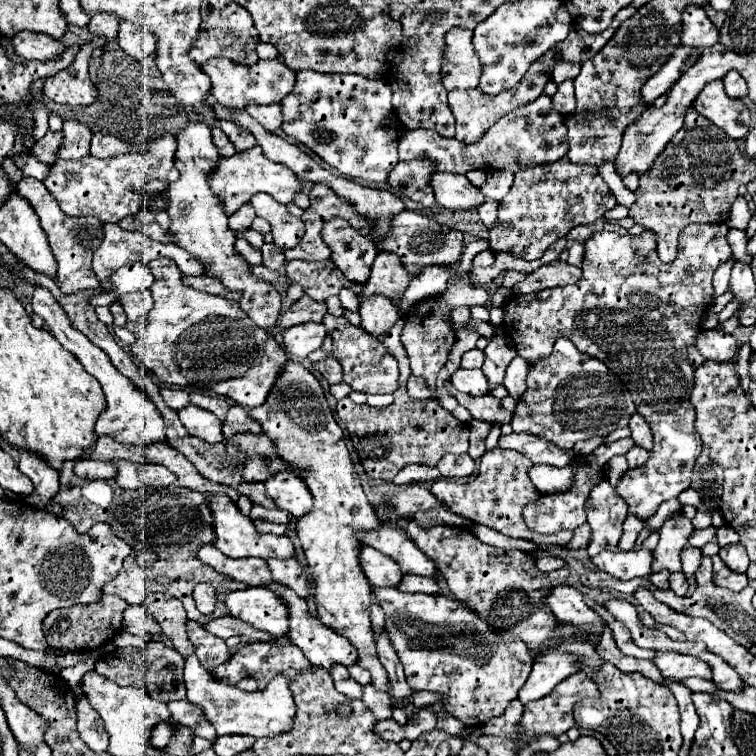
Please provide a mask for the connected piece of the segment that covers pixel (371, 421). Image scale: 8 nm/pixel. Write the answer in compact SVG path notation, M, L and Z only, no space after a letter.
M399 320L397 326L391 328L391 332L385 336L383 344L385 348L397 358L399 362L399 388L393 392L395 402L387 408L371 408L369 404L355 404L347 398L337 402L337 416L345 422L345 428L353 440L353 446L359 454L359 460L369 474L369 478L375 480L391 480L405 464L425 464L435 466L441 456L445 454L465 454L469 448L469 426L461 424L457 418L453 418L449 412L445 412L437 402L433 400L415 400L407 396L405 384L411 376L409 360L405 354L405 348L399 340L403 328L403 320Z

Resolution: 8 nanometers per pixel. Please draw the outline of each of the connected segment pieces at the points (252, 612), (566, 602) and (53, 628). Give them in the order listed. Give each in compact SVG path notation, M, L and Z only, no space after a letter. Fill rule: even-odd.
M265 588L229 592L225 596L225 606L233 618L243 620L257 630L265 630L271 636L287 636L289 632L285 602Z
M555 586L547 598L547 604L559 622L569 622L575 628L591 626L595 632L603 632L607 626L607 622L585 604L583 594L573 586Z
M103 594L103 598L95 604L85 604L85 606L79 604L49 612L43 620L43 632L49 648L69 650L69 652L89 652L89 648L101 648L101 644L105 644L115 636L115 632L119 632L123 622L123 612L127 606L129 604L119 596Z

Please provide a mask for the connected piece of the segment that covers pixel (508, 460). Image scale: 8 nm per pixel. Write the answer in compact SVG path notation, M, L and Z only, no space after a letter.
M495 448L491 452L485 452L483 458L479 460L479 474L475 476L473 482L467 484L459 484L459 482L447 482L447 480L437 480L431 484L431 492L445 502L451 512L461 514L477 524L485 524L489 528L495 528L507 536L513 538L525 538L531 540L539 546L549 546L549 544L557 544L557 546L565 546L573 532L557 532L553 536L541 536L539 532L533 532L525 520L523 520L523 508L525 504L531 504L533 500L539 500L543 494L537 492L537 488L533 488L533 482L529 480L529 468L533 466L533 462L527 456L521 456L519 452L513 450L501 450Z

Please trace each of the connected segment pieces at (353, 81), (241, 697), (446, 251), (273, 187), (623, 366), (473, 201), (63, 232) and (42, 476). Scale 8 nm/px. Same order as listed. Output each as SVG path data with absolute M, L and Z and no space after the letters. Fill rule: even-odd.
M297 72L295 88L281 102L283 112L283 132L289 138L311 148L323 162L335 168L339 174L347 178L361 178L367 182L385 182L389 172L397 164L397 142L401 138L401 130L393 128L389 120L395 118L391 106L393 92L385 80L373 80L357 74L321 74L321 72Z
M191 654L185 660L185 686L189 702L197 704L205 712L205 718L213 724L217 734L249 734L253 738L277 736L289 730L295 716L295 704L287 688L287 676L281 674L273 676L265 690L245 692L237 686L227 686L213 680L213 676L199 664L197 656Z
M405 210L399 216L395 216L391 230L381 240L381 248L397 254L401 262L409 268L409 272L411 272L411 266L423 268L429 264L453 264L461 258L461 252L463 252L463 232L453 230L449 226L441 226L435 220L421 216L417 212Z
M253 146L245 152L237 152L229 158L219 158L213 172L209 172L209 186L213 186L213 192L221 198L225 214L233 214L237 208L241 208L245 202L249 202L255 194L267 192L281 204L287 204L293 200L293 194L299 192L299 178L285 166L271 162L263 156L259 146Z
M689 224L679 236L679 252L673 262L661 262L657 256L656 235L643 231L639 236L619 236L599 230L585 244L583 278L573 286L559 286L527 296L511 296L503 307L507 334L517 346L517 354L529 364L549 356L555 340L565 336L587 356L603 360L627 386L637 412L647 420L653 432L653 448L643 468L627 470L617 484L617 494L629 504L629 512L647 520L657 506L669 498L677 498L691 484L691 472L701 454L701 438L695 434L695 408L689 400L693 388L693 366L687 362L687 346L695 344L701 332L701 320L713 300L713 272L731 258L731 246L725 238L725 224Z
M437 172L433 174L431 186L437 202L443 208L469 210L469 208L479 208L485 202L485 194L477 186L473 186L467 180L467 176Z
M23 178L17 184L17 192L23 198L29 198L33 210L37 212L37 216L41 220L41 228L45 230L45 234L49 238L49 246L51 246L51 250L55 254L55 262L57 262L55 282L57 282L59 290L63 294L71 294L71 292L79 292L79 290L87 290L87 288L99 288L99 280L91 268L91 256L103 238L101 220L91 218L91 216L85 216L85 218L65 216L57 204L57 200L51 196L51 192L39 180Z
M19 450L19 458L19 470L27 474L35 484L35 492L27 496L27 502L41 508L55 496L59 488L59 472L47 466L47 462L41 460L41 456L37 456L35 452Z

